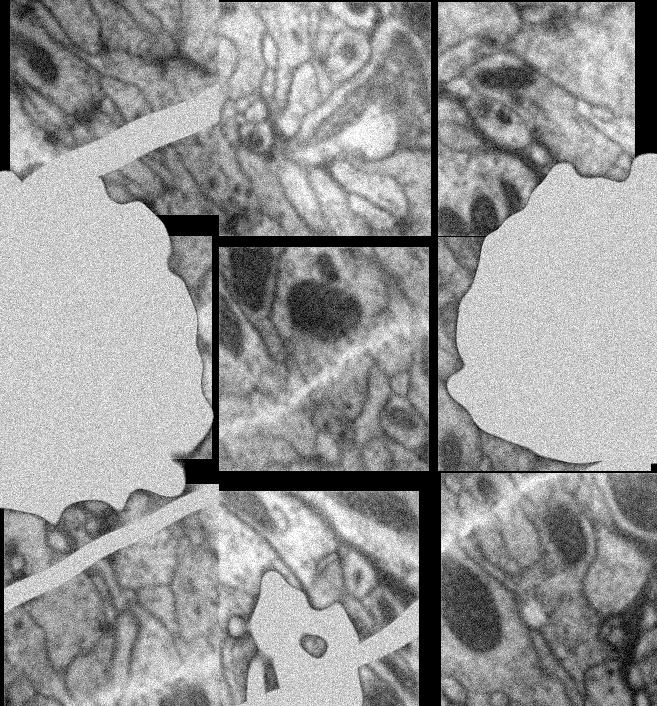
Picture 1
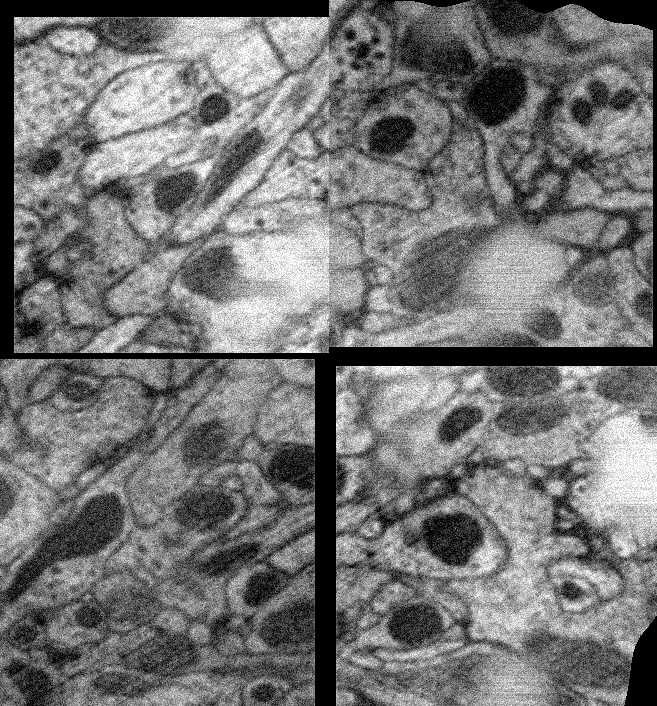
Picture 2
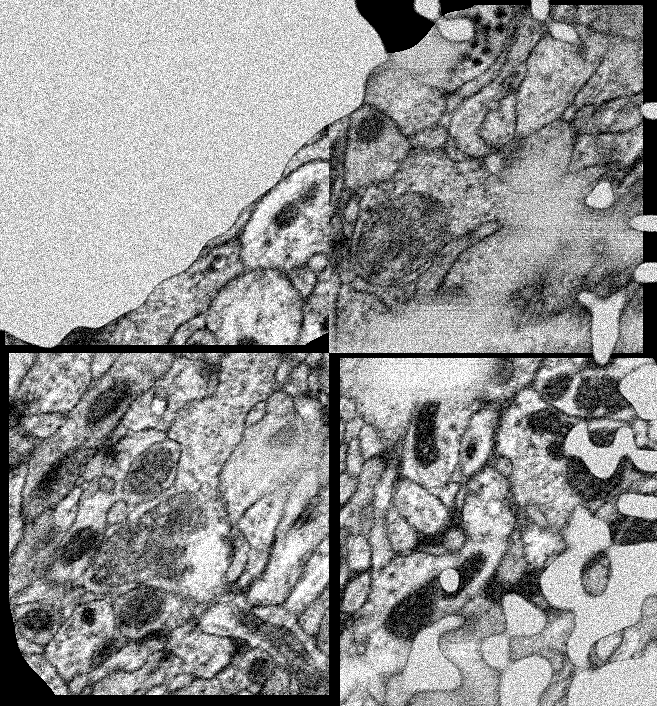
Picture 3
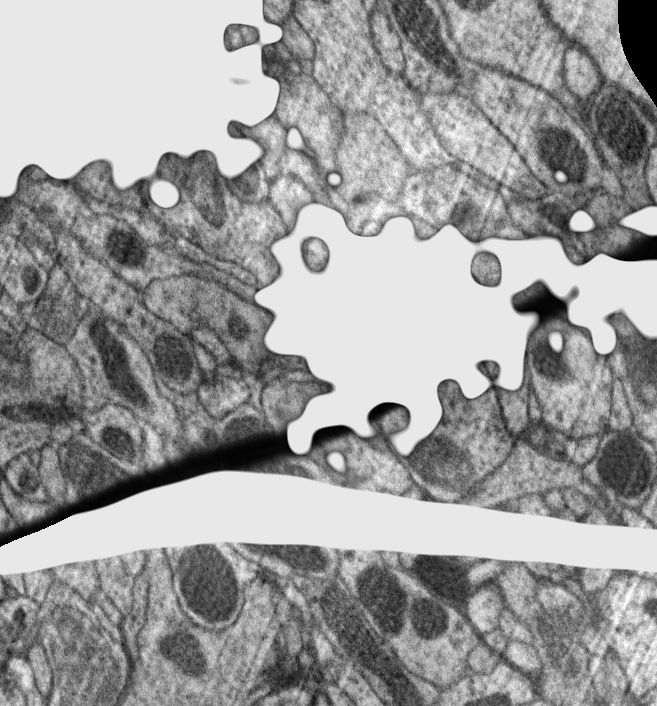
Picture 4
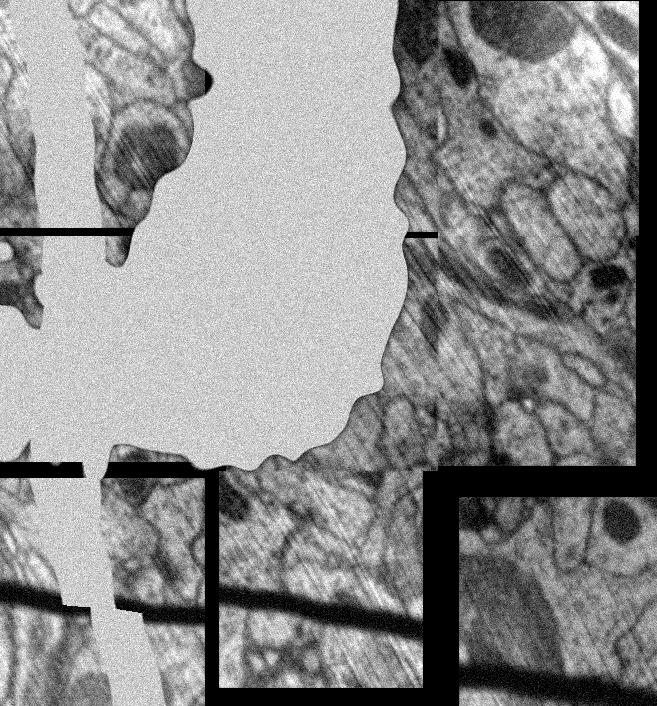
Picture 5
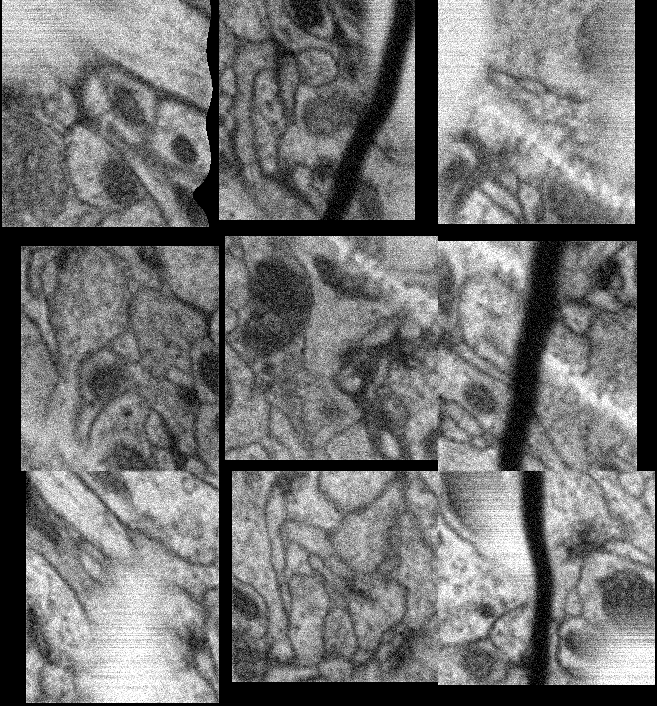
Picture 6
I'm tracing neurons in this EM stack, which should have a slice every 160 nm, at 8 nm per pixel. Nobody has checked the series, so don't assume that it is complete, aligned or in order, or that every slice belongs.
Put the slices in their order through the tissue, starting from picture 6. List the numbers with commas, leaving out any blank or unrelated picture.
6, 1, 3, 4, 2, 5

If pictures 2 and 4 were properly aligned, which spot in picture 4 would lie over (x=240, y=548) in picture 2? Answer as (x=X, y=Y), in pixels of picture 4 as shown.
(x=157, y=408)

